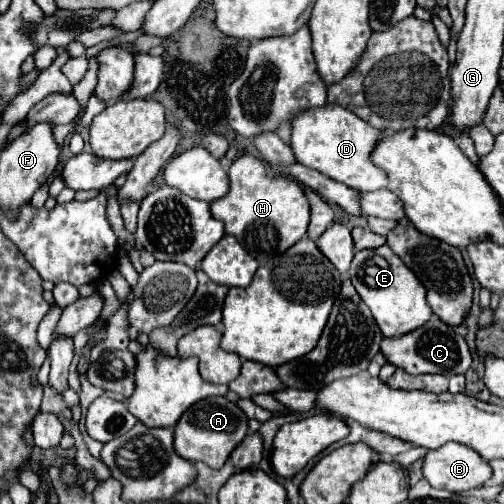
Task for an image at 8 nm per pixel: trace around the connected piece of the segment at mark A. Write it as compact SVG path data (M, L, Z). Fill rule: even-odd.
M209 396L207 400L199 400L199 404L191 406L175 424L175 452L189 462L203 462L211 468L221 468L235 446L247 436L247 416L239 410L239 406L225 396Z

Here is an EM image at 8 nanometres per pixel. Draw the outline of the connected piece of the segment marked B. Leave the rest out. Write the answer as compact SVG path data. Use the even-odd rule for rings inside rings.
M447 442L437 450L429 450L423 458L423 478L443 490L467 492L479 488L491 478L487 462L471 448L455 442Z

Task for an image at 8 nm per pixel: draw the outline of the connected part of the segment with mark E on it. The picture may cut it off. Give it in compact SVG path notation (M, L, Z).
M387 244L373 248L373 250L359 250L351 262L349 278L351 278L357 294L361 296L361 300L369 306L383 336L387 336L387 338L395 338L395 336L413 332L415 328L429 322L429 318L433 316L433 312L425 300L425 296L427 296L425 286L399 260L399 256L395 256L391 252L391 248Z

